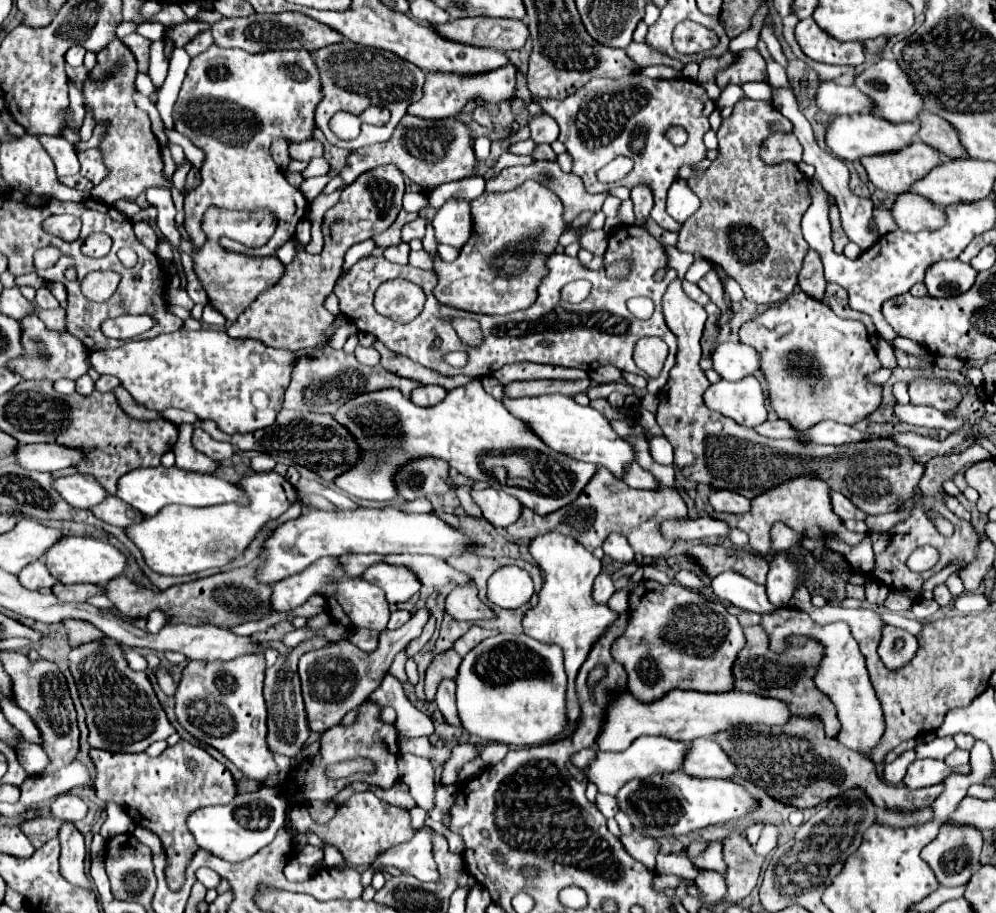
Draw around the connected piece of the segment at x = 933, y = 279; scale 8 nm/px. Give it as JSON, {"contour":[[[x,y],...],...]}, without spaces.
{"contour":[[[942,260],[936,262],[926,272],[926,288],[934,298],[952,298],[970,290],[976,282],[978,272],[960,260]]]}

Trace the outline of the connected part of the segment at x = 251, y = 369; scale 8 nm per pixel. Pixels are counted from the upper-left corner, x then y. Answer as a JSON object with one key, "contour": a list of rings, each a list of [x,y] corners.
{"contour":[[[202,328],[198,332],[176,330],[176,334],[160,334],[150,340],[126,342],[116,349],[96,350],[90,354],[90,361],[100,375],[109,374],[120,380],[130,396],[144,408],[166,410],[180,408],[194,412],[200,420],[212,420],[224,434],[248,434],[270,426],[284,400],[284,390],[290,384],[290,370],[296,356],[288,350],[268,348],[258,340],[230,338],[226,330]]]}

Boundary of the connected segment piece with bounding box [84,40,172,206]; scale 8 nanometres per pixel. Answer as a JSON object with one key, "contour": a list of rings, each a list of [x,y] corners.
{"contour":[[[114,40],[108,44],[108,48],[98,52],[98,64],[84,82],[86,108],[94,110],[94,118],[98,122],[100,120],[110,122],[108,134],[100,144],[106,166],[110,168],[110,176],[92,188],[92,198],[106,202],[108,206],[122,198],[136,200],[144,190],[152,186],[156,188],[172,186],[172,180],[164,176],[160,144],[150,130],[150,118],[144,110],[138,110],[132,100],[136,72],[138,68],[136,68],[136,60],[132,52],[120,40]]]}

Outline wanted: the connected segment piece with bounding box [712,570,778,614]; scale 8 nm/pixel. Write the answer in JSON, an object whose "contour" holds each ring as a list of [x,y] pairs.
{"contour":[[[726,570],[726,572],[718,574],[712,580],[712,588],[722,602],[734,604],[734,606],[748,610],[748,612],[772,614],[778,610],[774,604],[768,602],[766,588],[762,584],[756,584],[750,578],[736,574],[734,570]]]}

